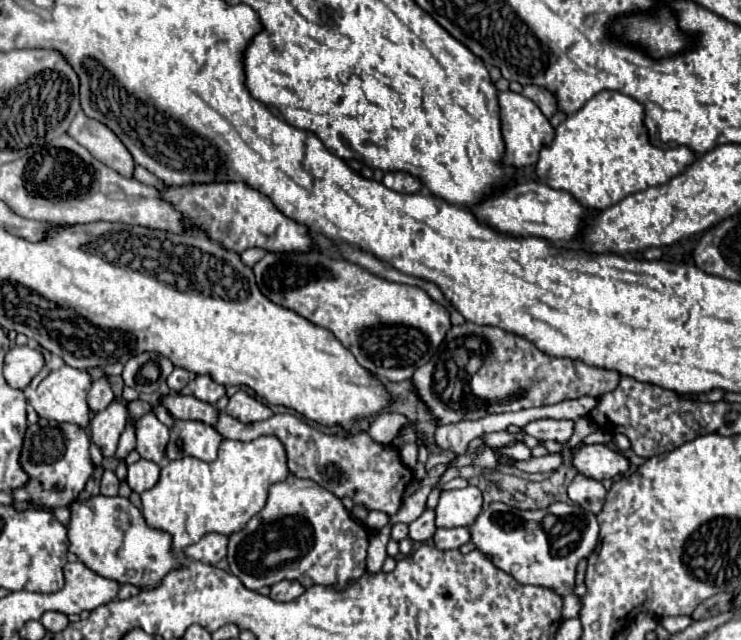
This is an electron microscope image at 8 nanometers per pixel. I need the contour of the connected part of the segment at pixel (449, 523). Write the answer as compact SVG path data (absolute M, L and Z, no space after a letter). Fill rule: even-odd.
M476 486L442 492L436 506L438 528L470 526L482 512L482 492Z

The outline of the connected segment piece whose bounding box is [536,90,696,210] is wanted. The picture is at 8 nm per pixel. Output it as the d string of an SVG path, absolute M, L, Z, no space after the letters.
M600 92L594 98L590 98L578 112L568 114L568 118L556 128L556 136L550 146L546 146L540 152L540 160L536 164L536 174L538 178L548 184L554 190L564 190L572 194L582 206L594 208L594 210L604 210L608 206L614 206L628 194L646 190L650 186L660 186L672 180L674 176L682 174L692 162L694 162L694 152L688 146L678 146L678 148L656 148L650 142L648 130L644 126L644 108L638 104L634 98L622 94L622 92Z

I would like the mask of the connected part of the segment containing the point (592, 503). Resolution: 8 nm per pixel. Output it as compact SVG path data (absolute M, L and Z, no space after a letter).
M578 474L572 480L572 484L568 486L568 496L570 496L572 502L582 506L584 510L588 510L592 514L600 514L600 510L604 506L606 490L604 490L604 486L598 480Z

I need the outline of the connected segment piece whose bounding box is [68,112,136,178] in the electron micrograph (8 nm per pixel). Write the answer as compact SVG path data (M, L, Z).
M78 112L68 128L68 134L78 144L82 144L96 160L126 178L134 178L136 164L132 160L132 154L122 144L122 140L102 122L88 118L84 112Z

